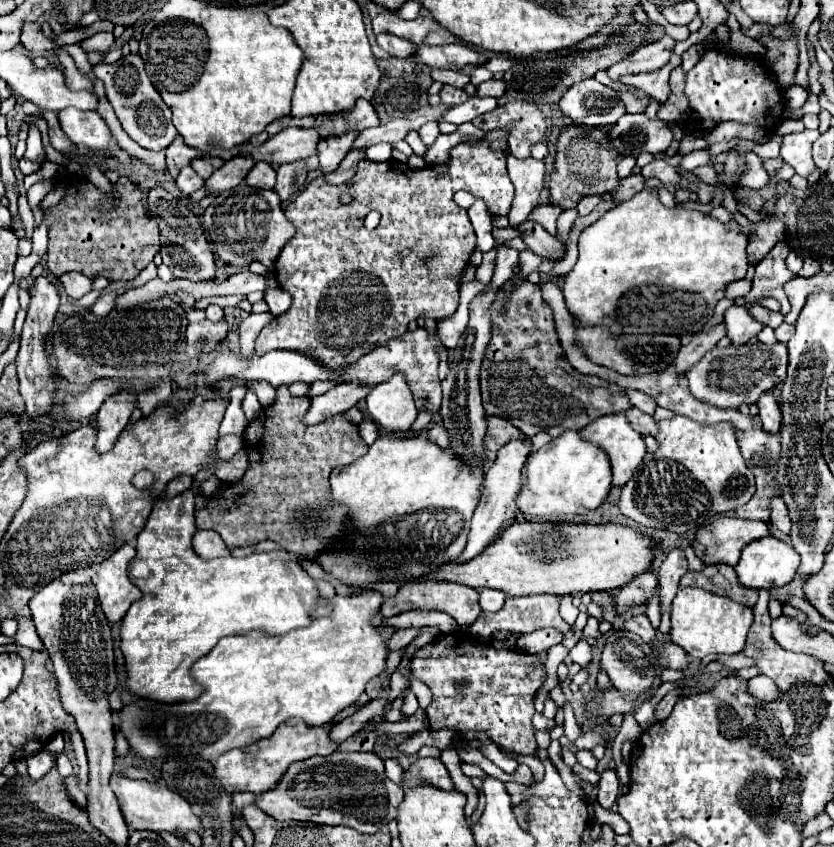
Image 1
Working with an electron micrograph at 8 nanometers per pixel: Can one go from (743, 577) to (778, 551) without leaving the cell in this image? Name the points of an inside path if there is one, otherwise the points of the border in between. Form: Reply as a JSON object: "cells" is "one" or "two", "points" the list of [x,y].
{"cells":"one","points":[[755,571]]}

